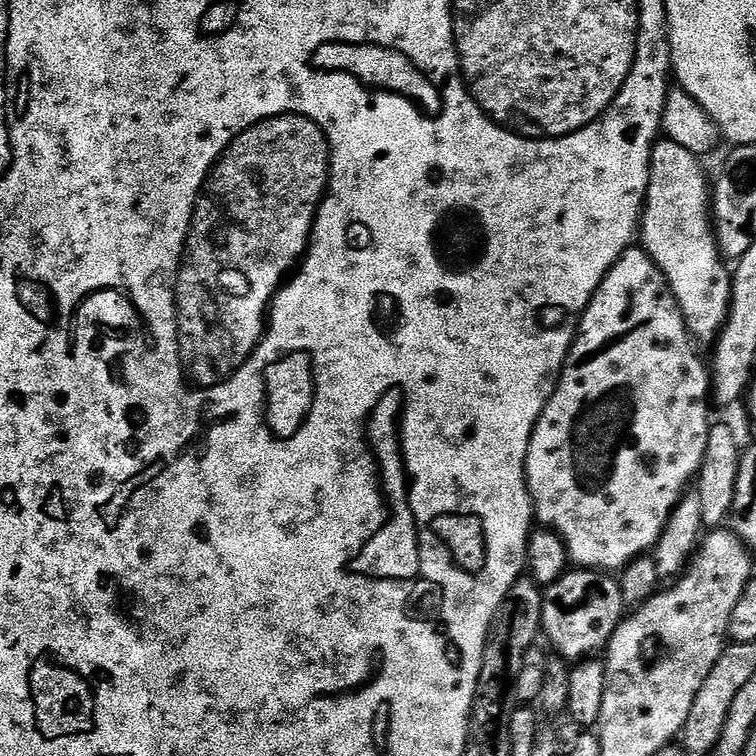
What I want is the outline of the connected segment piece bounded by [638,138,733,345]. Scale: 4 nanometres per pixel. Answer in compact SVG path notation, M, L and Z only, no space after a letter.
M657 139L650 154L648 192L644 196L638 240L662 274L666 274L689 333L701 345L711 345L728 321L733 273L716 245L714 216L710 211L710 180L704 177L700 164L703 163L698 157L678 142Z

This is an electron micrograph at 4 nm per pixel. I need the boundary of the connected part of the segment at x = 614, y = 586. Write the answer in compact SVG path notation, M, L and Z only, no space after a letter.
M573 567L564 572L558 582L547 585L543 596L543 635L548 635L549 642L556 644L560 651L557 653L569 662L579 662L603 653L612 641L614 630L626 615L619 579L595 568Z

